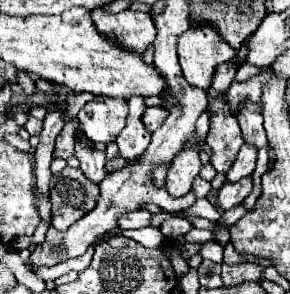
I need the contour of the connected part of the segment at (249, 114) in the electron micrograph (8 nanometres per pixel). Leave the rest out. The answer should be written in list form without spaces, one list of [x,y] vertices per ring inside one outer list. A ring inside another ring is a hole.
[[[254,104],[242,106],[242,112],[238,112],[238,124],[242,128],[242,138],[246,144],[256,146],[258,150],[266,146],[266,132],[262,126],[260,108],[254,108]]]

